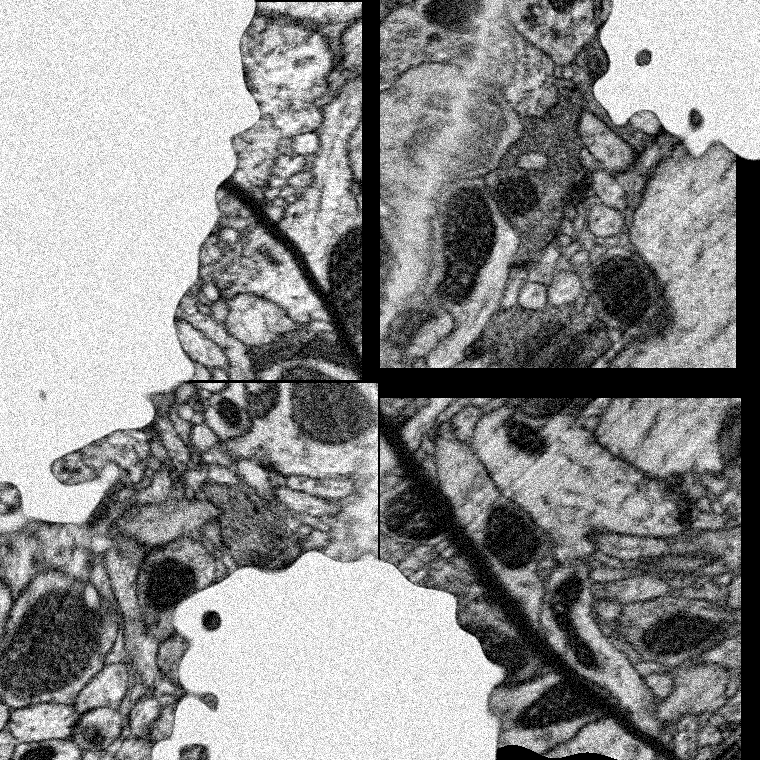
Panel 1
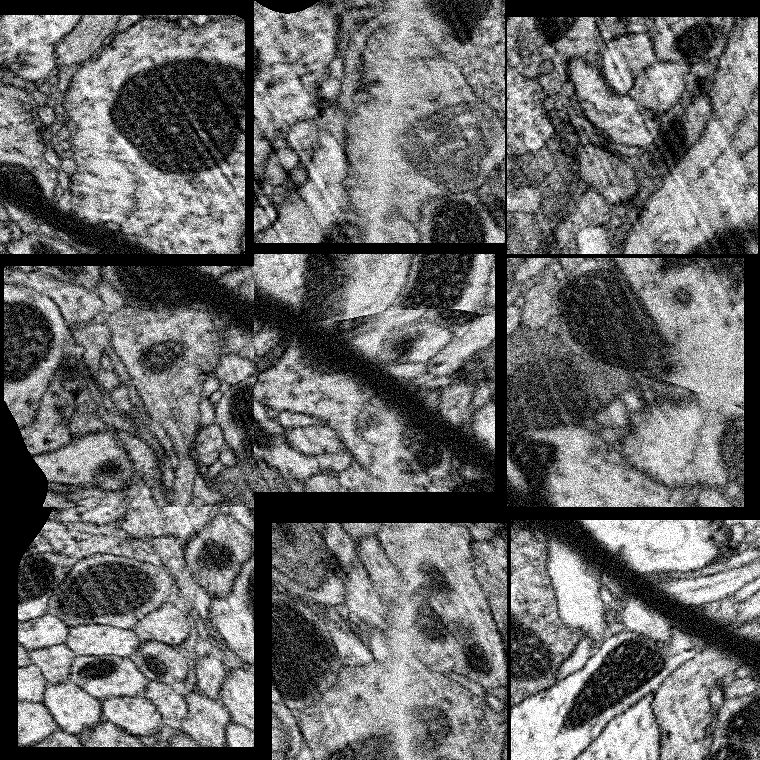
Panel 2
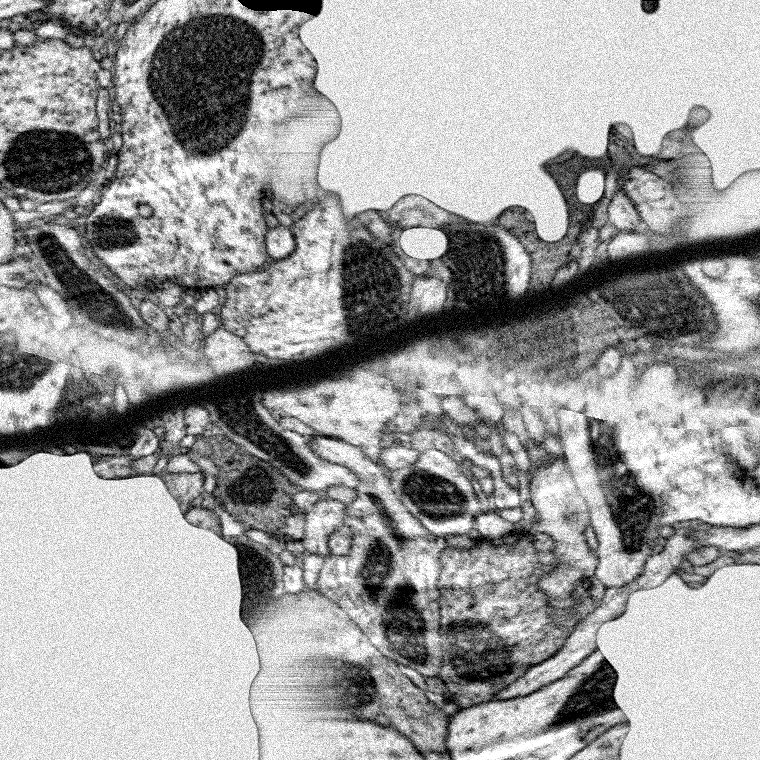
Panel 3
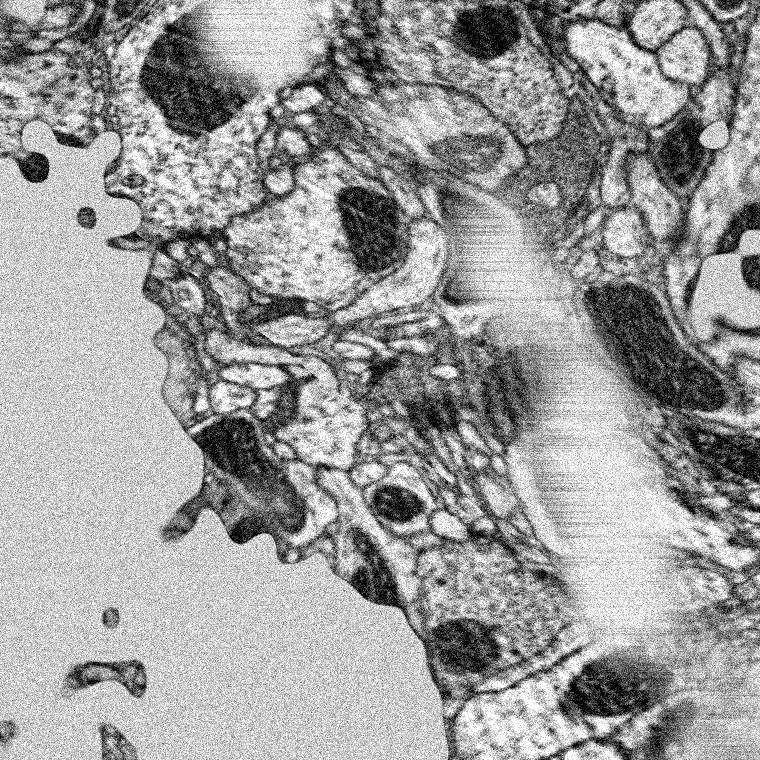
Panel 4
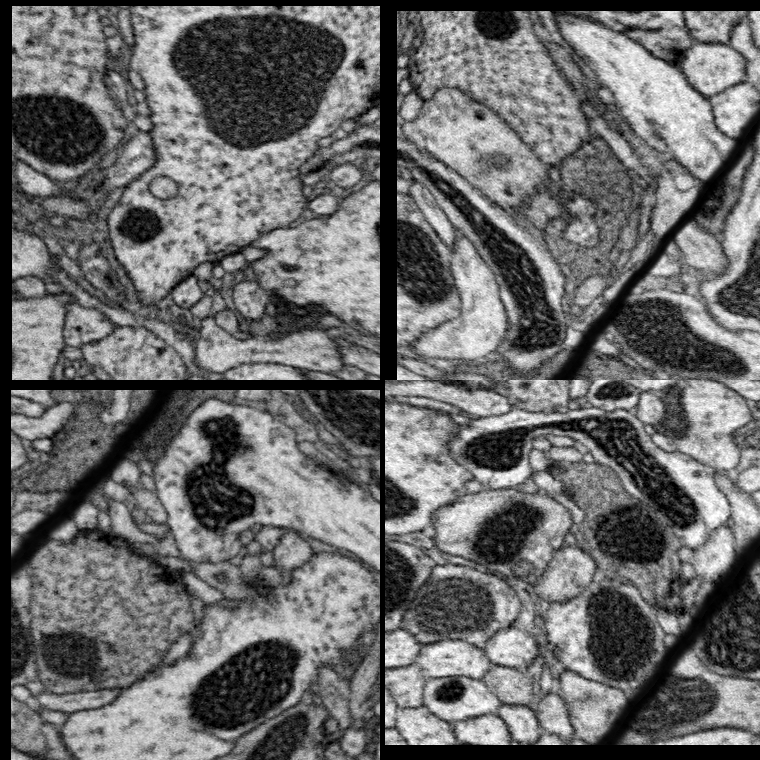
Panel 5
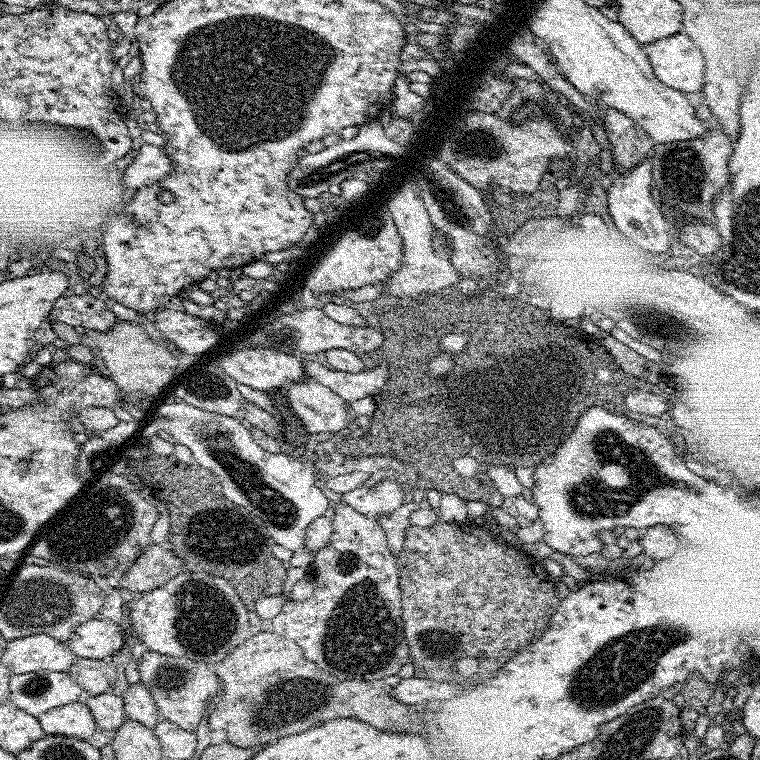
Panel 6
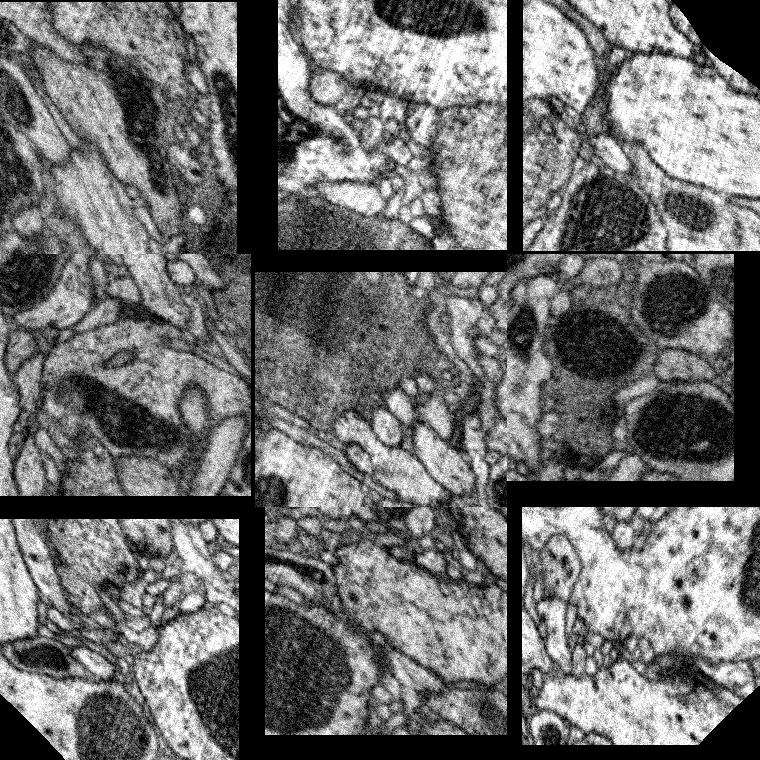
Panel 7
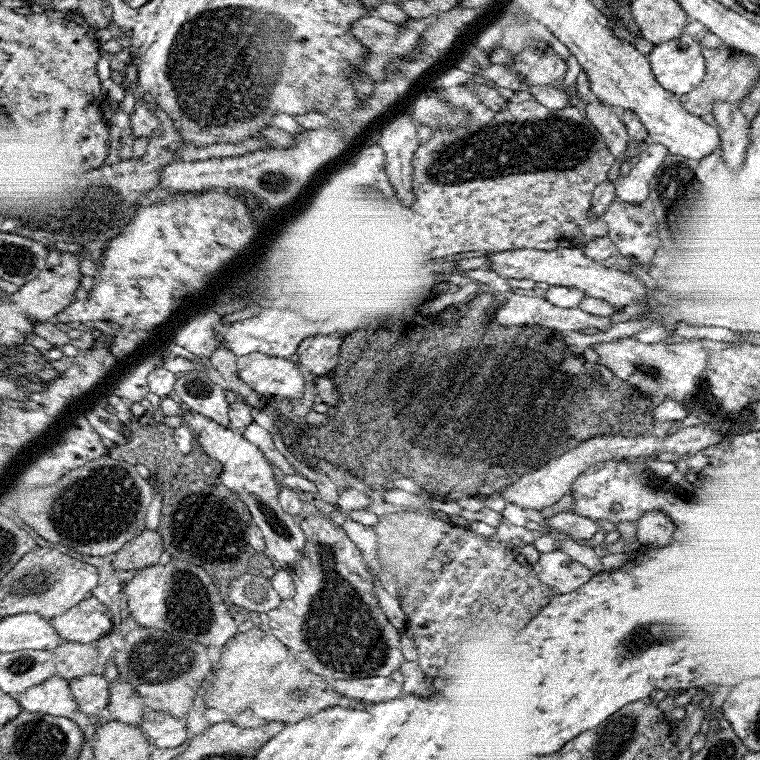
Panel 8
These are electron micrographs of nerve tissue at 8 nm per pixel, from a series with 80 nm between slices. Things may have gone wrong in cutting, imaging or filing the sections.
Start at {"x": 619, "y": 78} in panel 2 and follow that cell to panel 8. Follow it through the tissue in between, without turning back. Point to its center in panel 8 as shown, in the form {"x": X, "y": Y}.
{"x": 658, "y": 17}

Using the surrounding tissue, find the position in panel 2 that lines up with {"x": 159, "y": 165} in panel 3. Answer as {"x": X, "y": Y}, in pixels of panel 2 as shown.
{"x": 124, "y": 188}

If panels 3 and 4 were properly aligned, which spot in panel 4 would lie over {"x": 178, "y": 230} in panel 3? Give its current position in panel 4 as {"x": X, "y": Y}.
{"x": 177, "y": 192}

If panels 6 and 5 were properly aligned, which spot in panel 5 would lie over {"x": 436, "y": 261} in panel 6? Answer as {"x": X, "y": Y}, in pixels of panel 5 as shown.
{"x": 500, "y": 320}

